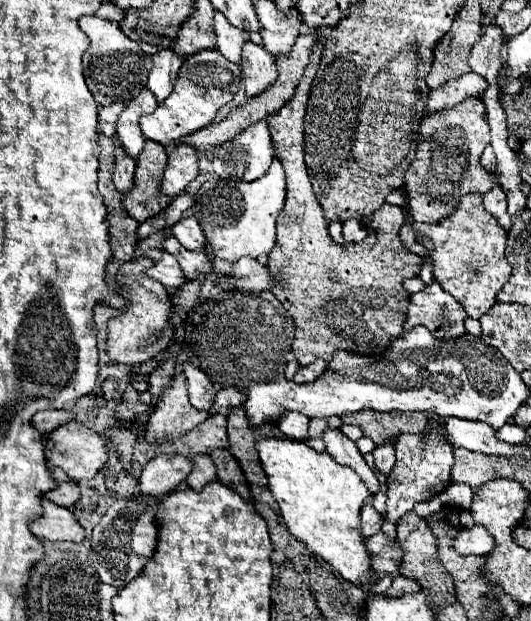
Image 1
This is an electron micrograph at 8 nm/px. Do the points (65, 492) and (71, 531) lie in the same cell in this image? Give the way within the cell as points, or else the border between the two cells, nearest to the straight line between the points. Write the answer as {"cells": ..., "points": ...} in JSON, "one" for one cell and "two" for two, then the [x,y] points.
{"cells":"two","points":[[43,496],[46,497],[46,499],[53,501],[56,505],[61,505],[70,508]]}

